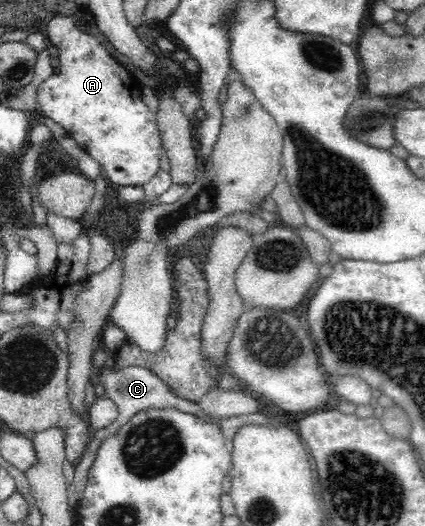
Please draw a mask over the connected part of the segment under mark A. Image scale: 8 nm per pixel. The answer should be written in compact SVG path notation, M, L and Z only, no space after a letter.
M56 16L48 23L46 34L39 30L31 32L25 39L25 45L39 55L46 46L45 39L58 50L60 72L54 72L37 88L38 113L42 112L56 124L60 124L72 136L72 140L88 152L90 158L101 164L113 184L120 187L144 186L148 180L152 180L152 176L160 172L160 153L163 146L157 118L141 100L141 86L96 38L76 27L73 17Z

